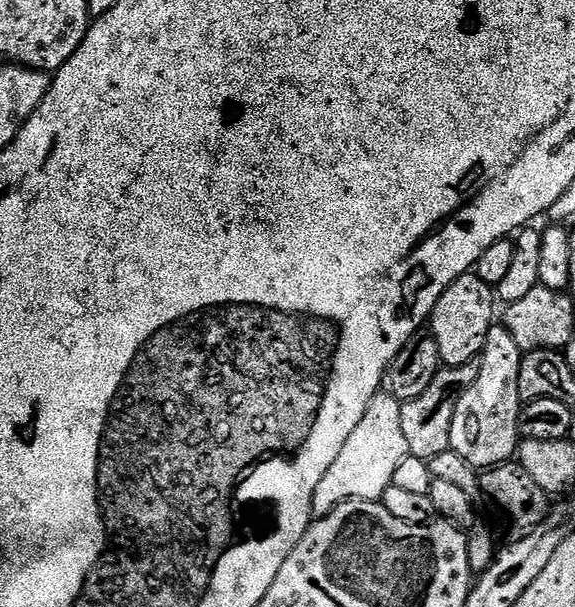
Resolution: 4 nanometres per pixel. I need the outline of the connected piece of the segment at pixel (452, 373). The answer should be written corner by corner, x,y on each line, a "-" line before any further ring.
477,362
465,363
460,367
443,366
436,373
432,385
428,385
428,389
420,393
420,397
402,405
400,426
404,428
404,441
408,441
411,456
429,461
450,450
452,417
456,417
456,405
460,405
460,397
464,397
464,393
472,389
472,385
476,385
476,377
480,377

